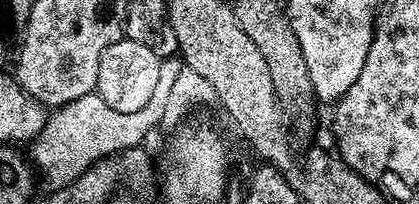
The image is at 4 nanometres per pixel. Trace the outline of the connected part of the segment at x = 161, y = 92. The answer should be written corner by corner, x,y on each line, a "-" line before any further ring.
181,57
162,59
160,81
152,91
152,100
148,100
148,104
144,104
144,108
139,108
136,112
116,112
116,108
108,108
108,104
104,104
97,92
80,96
80,100
72,100
68,104
51,109
44,128
32,139
31,146
34,147
31,148
29,157
37,173
41,177
43,174
51,182
51,187
69,186
87,168
102,158
142,144
146,133
157,122
163,121
164,108
168,108
168,95
172,92
172,84
176,84
176,76
180,76
182,69
184,63

